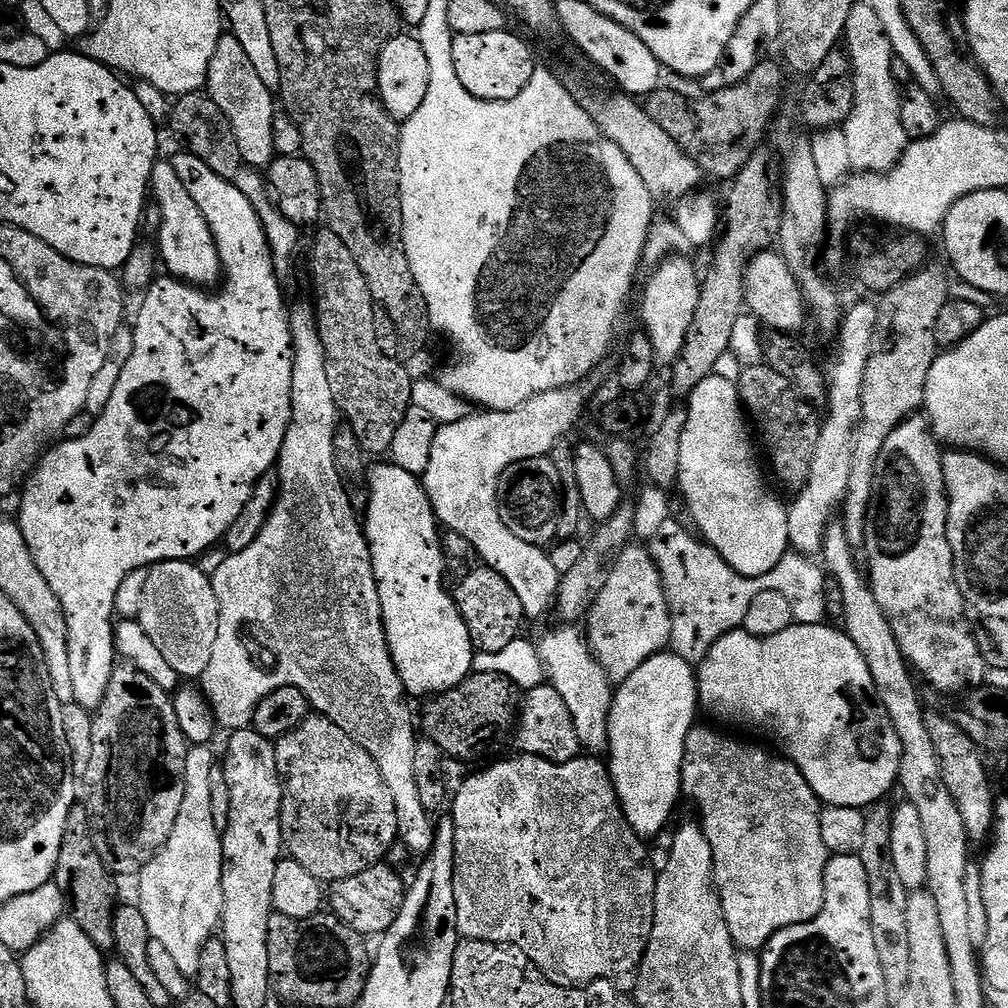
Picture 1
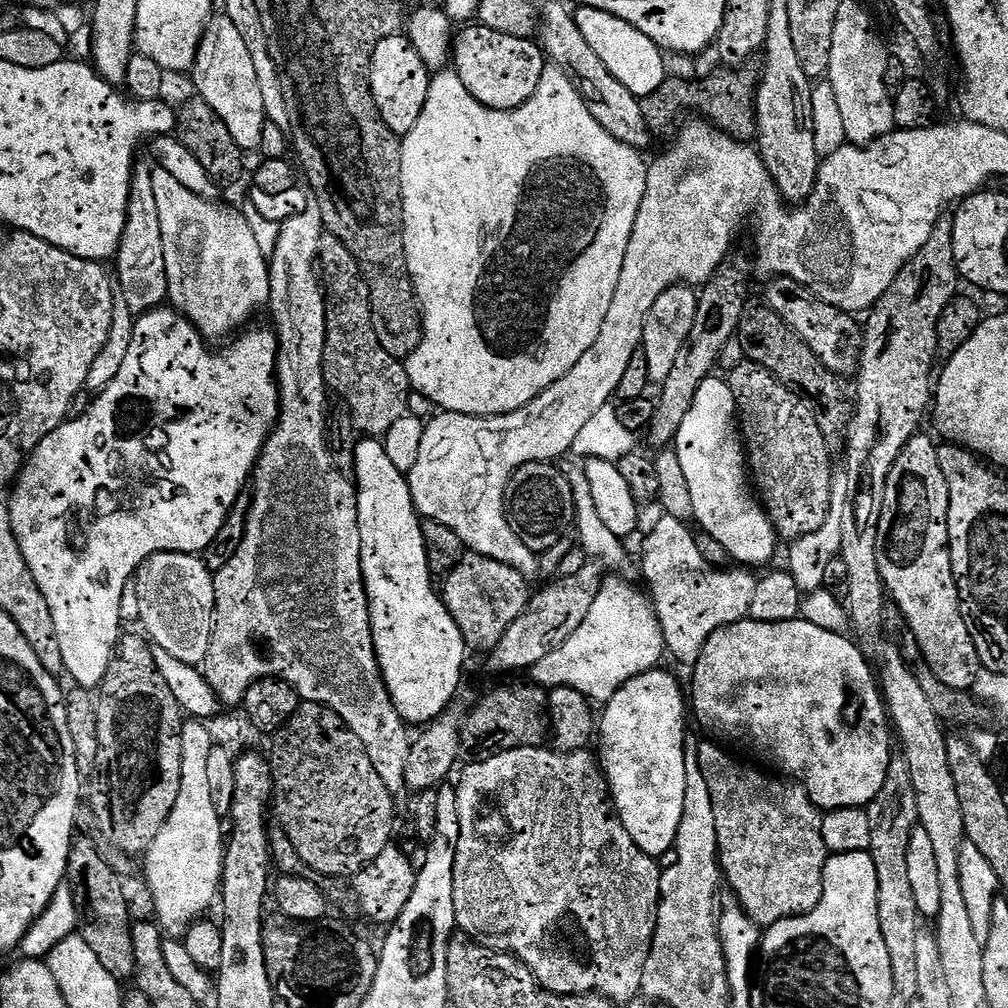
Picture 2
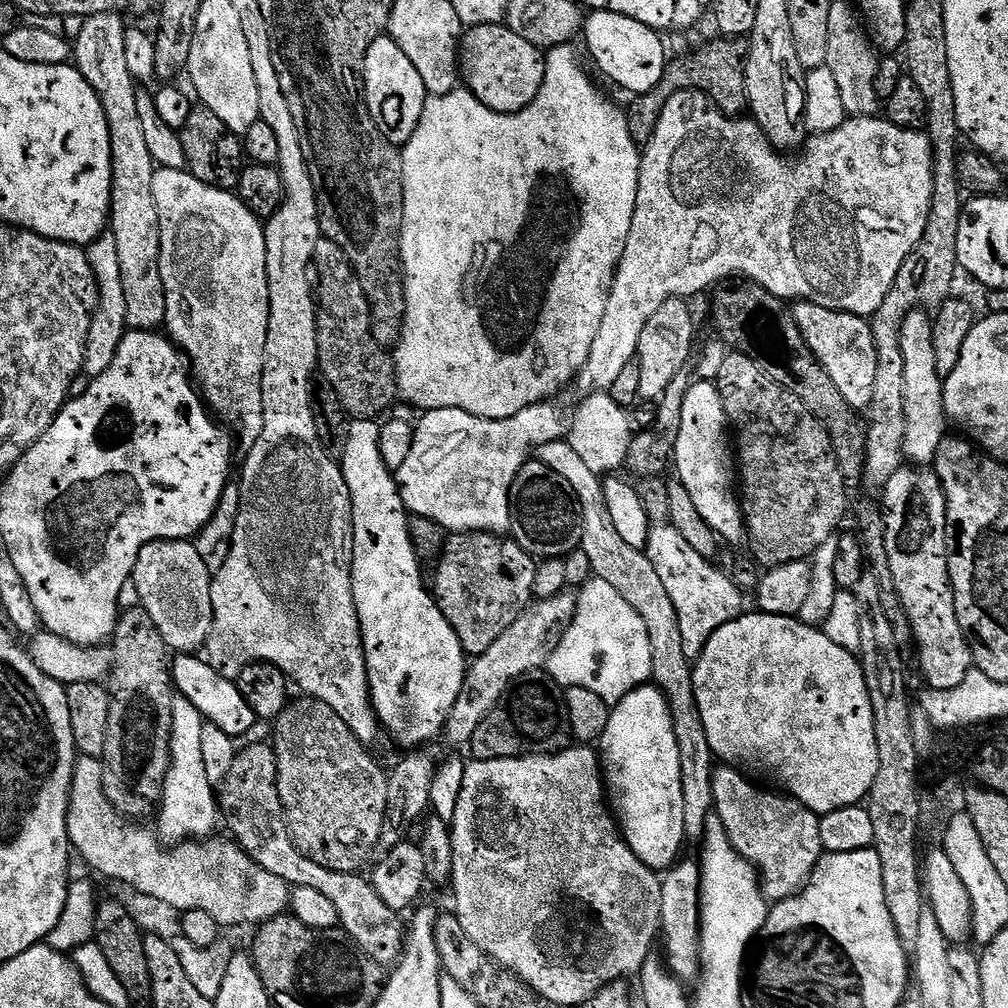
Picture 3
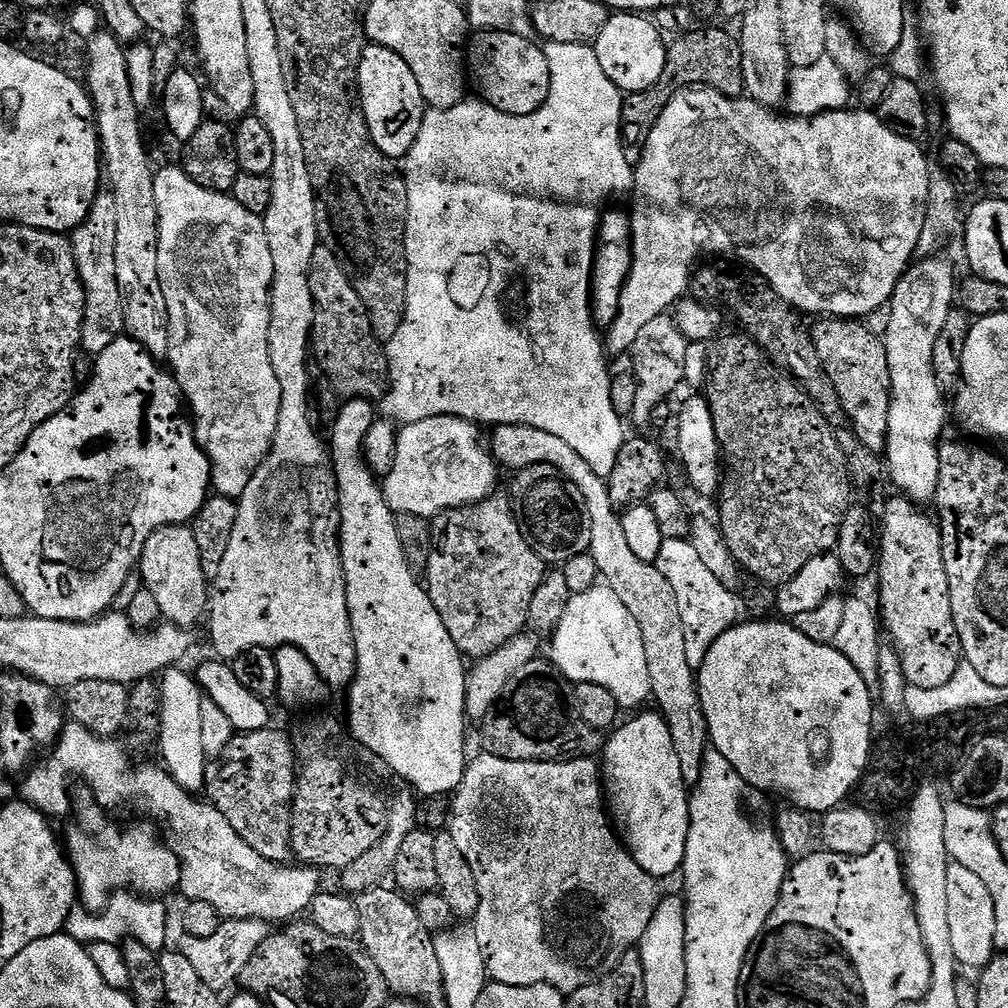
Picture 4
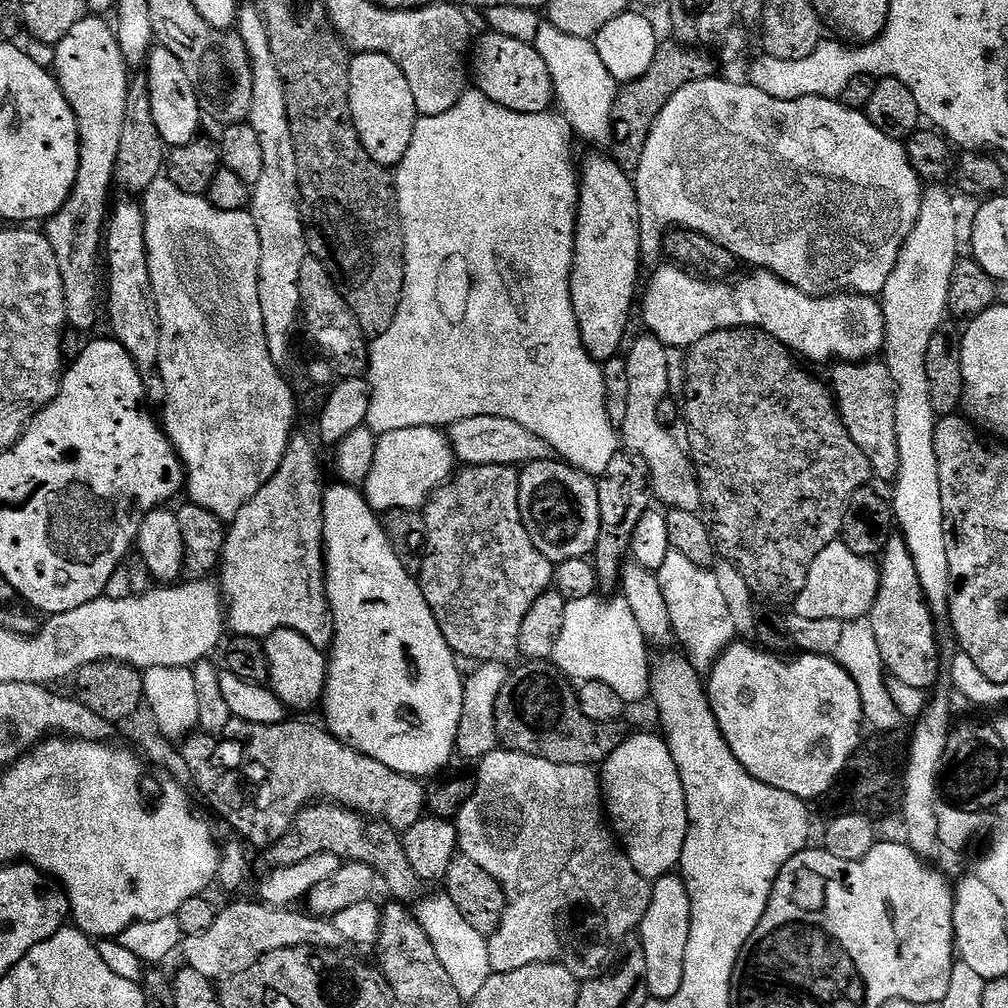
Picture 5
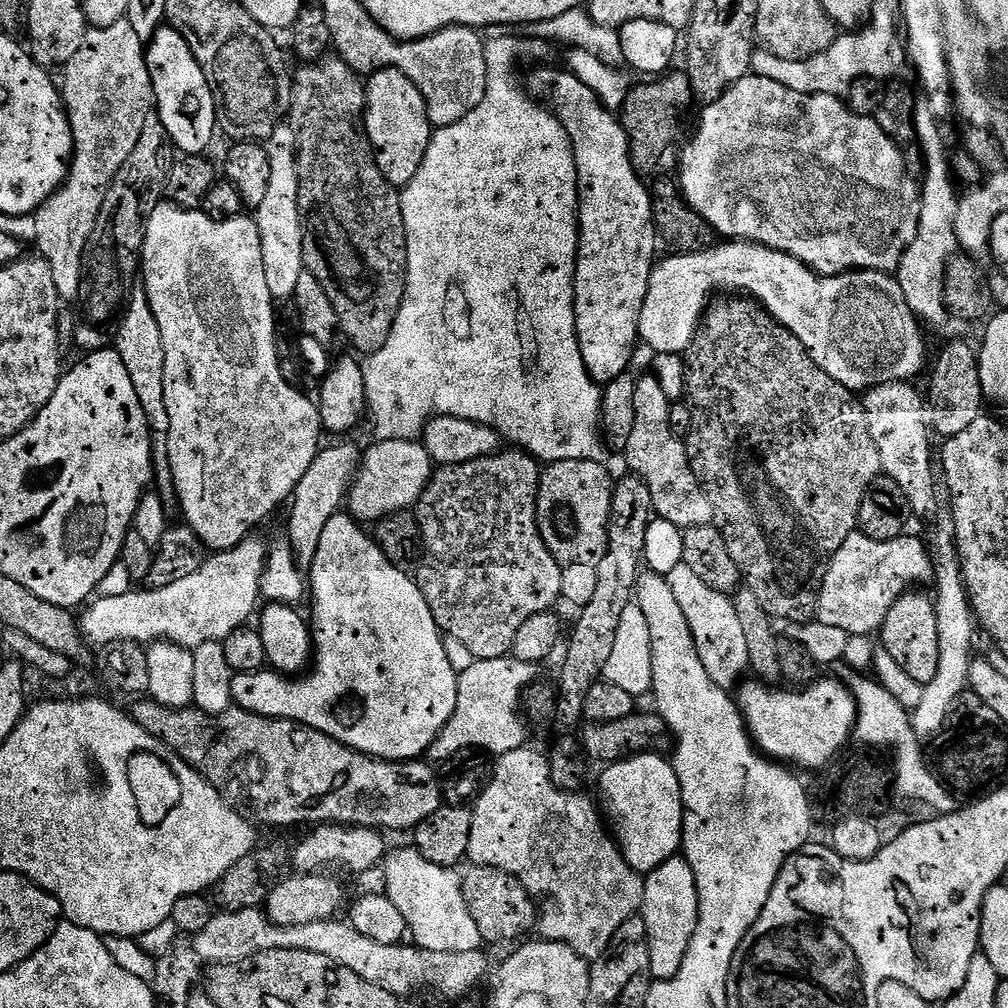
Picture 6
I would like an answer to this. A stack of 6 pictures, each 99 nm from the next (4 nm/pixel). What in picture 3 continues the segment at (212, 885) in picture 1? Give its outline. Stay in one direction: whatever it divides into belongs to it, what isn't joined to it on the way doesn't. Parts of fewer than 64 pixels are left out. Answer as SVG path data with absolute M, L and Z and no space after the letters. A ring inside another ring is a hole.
M177 695L172 723L172 761L164 783L162 807L158 812L159 839L172 846L193 838L208 838L215 833L212 831L216 828L218 817L218 796L210 778L206 778L206 765L202 759L202 730L205 723L204 716L196 709L194 702Z

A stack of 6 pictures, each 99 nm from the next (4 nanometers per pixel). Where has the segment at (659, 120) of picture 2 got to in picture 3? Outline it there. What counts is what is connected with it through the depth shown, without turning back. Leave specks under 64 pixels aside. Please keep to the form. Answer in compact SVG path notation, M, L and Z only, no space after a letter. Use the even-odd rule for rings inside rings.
M736 38L716 39L718 40L710 41L705 48L698 49L693 56L684 56L681 60L674 61L673 64L671 61L665 67L658 86L654 86L648 92L639 93L633 99L636 101L626 108L628 129L637 146L643 146L650 142L650 138L658 126L658 118L662 118L662 110L666 106L666 102L670 102L670 98L674 98L676 92L687 88L707 92L712 103L720 111L733 118L739 117L747 109L748 95L746 94L746 70L744 69L745 45Z

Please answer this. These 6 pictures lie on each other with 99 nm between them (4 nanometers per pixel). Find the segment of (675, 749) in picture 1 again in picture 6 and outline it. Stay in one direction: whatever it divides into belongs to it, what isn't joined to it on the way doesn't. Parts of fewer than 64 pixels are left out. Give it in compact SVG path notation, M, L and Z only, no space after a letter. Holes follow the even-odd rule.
M644 752L641 756L630 756L617 764L607 765L601 771L604 772L600 776L603 811L626 862L641 874L653 872L662 866L662 862L677 855L684 839L684 803L680 783L675 767L664 759L663 755Z

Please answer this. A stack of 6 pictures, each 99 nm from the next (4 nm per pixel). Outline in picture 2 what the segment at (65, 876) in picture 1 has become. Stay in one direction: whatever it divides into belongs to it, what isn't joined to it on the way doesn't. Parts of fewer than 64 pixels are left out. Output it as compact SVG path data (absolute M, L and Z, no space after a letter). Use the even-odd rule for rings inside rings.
M77 835L68 858L67 881L74 894L76 913L80 915L78 934L98 954L103 968L121 982L131 981L136 975L134 962L134 915L128 909L128 898L121 873L100 854L93 840Z

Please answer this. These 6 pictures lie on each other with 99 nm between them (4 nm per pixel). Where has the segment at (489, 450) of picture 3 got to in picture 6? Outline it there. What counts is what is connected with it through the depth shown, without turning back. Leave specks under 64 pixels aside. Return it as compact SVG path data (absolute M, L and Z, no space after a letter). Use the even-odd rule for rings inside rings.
M388 438L392 440L380 440L377 444L372 444L361 455L358 467L354 472L354 483L346 496L346 504L351 515L361 522L375 522L381 520L383 516L389 516L391 512L402 512L411 509L416 501L420 499L424 492L428 479L434 471L434 461L423 443L412 441L412 438Z

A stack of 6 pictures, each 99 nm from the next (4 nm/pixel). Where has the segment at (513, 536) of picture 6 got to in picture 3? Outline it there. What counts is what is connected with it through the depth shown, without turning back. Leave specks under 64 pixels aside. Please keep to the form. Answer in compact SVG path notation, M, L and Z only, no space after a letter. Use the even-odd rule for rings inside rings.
M457 532L445 539L444 553L434 568L434 599L469 657L475 658L490 650L533 603L537 565L520 544L500 534Z

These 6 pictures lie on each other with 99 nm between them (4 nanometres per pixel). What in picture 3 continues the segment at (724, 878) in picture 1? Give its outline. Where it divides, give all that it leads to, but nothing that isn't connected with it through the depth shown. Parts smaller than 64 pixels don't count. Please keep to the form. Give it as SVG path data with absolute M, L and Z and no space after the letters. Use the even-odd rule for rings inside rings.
M720 766L712 773L712 803L714 814L722 822L730 842L753 864L757 865L762 873L760 886L764 892L764 899L769 902L788 900L797 896L808 884L812 871L818 866L821 856L825 855L822 846L822 830L820 829L820 816L807 808L803 799L781 794L776 790L753 782L738 768Z

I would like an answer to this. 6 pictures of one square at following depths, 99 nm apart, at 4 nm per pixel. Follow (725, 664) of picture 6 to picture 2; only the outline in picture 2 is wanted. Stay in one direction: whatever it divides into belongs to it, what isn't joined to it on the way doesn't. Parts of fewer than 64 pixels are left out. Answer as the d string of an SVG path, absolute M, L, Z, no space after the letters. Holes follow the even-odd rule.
M661 515L659 519L660 521L649 530L648 537L644 540L644 580L648 583L646 592L656 610L658 622L662 626L667 655L673 656L680 664L694 666L698 658L702 658L702 646L706 646L710 634L748 616L750 601L754 599L757 577L751 576L748 573L751 571L748 570L728 572L729 570L713 568L712 564L706 562L706 558L702 558L701 552L696 549L696 536L688 529L689 525L685 521L666 515ZM676 548L684 548L680 556L676 556Z

